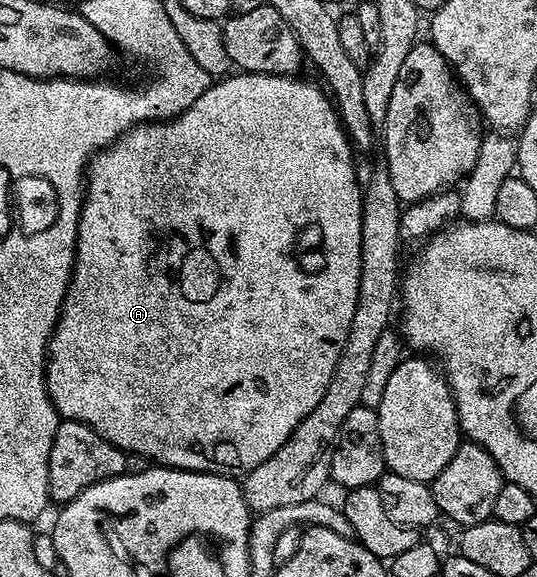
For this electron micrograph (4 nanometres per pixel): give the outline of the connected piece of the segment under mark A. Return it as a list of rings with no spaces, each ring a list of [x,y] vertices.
[[[234,73],[234,74],[235,74],[235,75],[231,75],[231,74],[228,74],[228,75],[227,75],[227,76],[226,76],[226,77],[223,77],[223,78],[227,78],[227,77],[228,77],[228,79],[223,79],[223,80],[221,80],[221,81],[220,81],[220,83],[219,83],[219,80],[218,80],[218,81],[215,81],[215,82],[212,82],[212,84],[211,84],[211,86],[210,86],[210,87],[207,87],[207,88],[206,88],[206,89],[205,89],[205,93],[201,93],[201,97],[197,97],[197,101],[193,101],[193,105],[189,105],[189,109],[185,109],[185,110],[184,110],[184,111],[182,111],[182,113],[181,113],[181,114],[180,114],[180,115],[176,115],[176,116],[175,116],[175,118],[173,118],[173,119],[165,119],[165,120],[162,120],[162,121],[152,121],[152,122],[149,122],[149,123],[136,123],[136,124],[135,124],[135,126],[134,126],[134,127],[131,127],[131,128],[130,128],[130,129],[128,129],[128,131],[127,131],[127,132],[125,132],[125,133],[124,133],[124,134],[123,134],[123,135],[120,135],[120,136],[119,136],[119,138],[118,138],[118,139],[114,139],[114,140],[113,140],[113,141],[112,141],[112,143],[110,143],[110,144],[109,144],[109,145],[108,145],[108,147],[104,147],[104,148],[102,148],[102,149],[100,149],[100,150],[98,150],[98,151],[96,151],[96,152],[95,152],[95,154],[94,154],[94,155],[92,155],[92,156],[91,156],[91,158],[90,158],[90,160],[89,160],[89,162],[88,162],[88,165],[87,165],[87,169],[86,169],[86,172],[85,172],[85,194],[84,194],[84,197],[83,197],[83,208],[82,208],[82,209],[81,209],[81,213],[80,213],[80,214],[79,214],[79,228],[78,228],[78,229],[77,229],[77,241],[76,241],[76,242],[75,242],[75,264],[74,264],[74,265],[73,265],[73,269],[72,269],[72,270],[71,270],[71,280],[70,280],[70,281],[69,281],[69,285],[68,285],[68,286],[67,286],[67,292],[66,292],[66,293],[65,293],[65,297],[64,297],[64,298],[63,298],[63,304],[62,304],[62,305],[61,305],[61,309],[60,309],[60,310],[59,310],[59,319],[58,319],[58,321],[57,321],[57,322],[55,322],[55,328],[54,328],[54,329],[53,329],[53,333],[52,333],[52,334],[51,334],[51,340],[49,340],[49,342],[47,342],[47,365],[46,365],[46,369],[47,369],[47,398],[49,398],[49,399],[51,399],[51,401],[52,401],[52,403],[53,403],[53,405],[54,405],[54,406],[55,406],[55,408],[56,408],[56,409],[57,409],[57,413],[58,413],[58,414],[59,414],[59,415],[60,415],[60,417],[62,417],[62,418],[63,418],[63,419],[72,419],[72,420],[73,420],[73,421],[77,421],[77,422],[78,422],[78,423],[84,423],[84,424],[85,424],[85,425],[89,425],[89,429],[93,429],[93,430],[94,430],[94,431],[95,431],[95,432],[97,432],[97,433],[98,433],[98,435],[100,435],[100,436],[101,436],[101,437],[105,437],[105,441],[109,441],[109,442],[110,442],[110,443],[112,443],[112,444],[113,444],[113,445],[117,445],[117,446],[118,446],[118,447],[120,447],[120,449],[122,449],[122,450],[123,450],[123,451],[125,451],[125,452],[128,452],[128,453],[130,453],[130,454],[131,454],[131,455],[132,455],[132,456],[135,456],[135,457],[138,457],[138,458],[140,458],[140,459],[149,459],[149,460],[151,460],[151,462],[152,462],[152,464],[155,464],[155,465],[158,465],[158,466],[160,466],[160,467],[176,467],[176,468],[177,468],[177,469],[181,469],[181,470],[182,470],[182,471],[208,471],[208,472],[209,472],[209,473],[213,473],[213,474],[214,474],[214,475],[229,475],[229,476],[232,476],[232,477],[242,477],[242,476],[244,476],[244,475],[246,475],[246,474],[247,474],[247,472],[248,472],[248,471],[252,471],[252,470],[253,470],[253,469],[257,469],[257,465],[261,465],[261,461],[269,461],[269,457],[273,457],[273,453],[277,453],[277,449],[281,449],[281,445],[285,445],[285,441],[289,441],[289,437],[290,437],[290,436],[291,436],[291,434],[292,434],[292,433],[293,433],[293,429],[297,429],[297,425],[301,425],[301,421],[305,421],[305,417],[309,417],[309,413],[313,413],[313,409],[317,409],[317,401],[321,401],[321,397],[325,397],[325,389],[329,389],[329,381],[330,381],[330,380],[331,380],[331,378],[332,378],[332,377],[333,377],[333,373],[334,373],[334,372],[335,372],[335,370],[336,370],[336,369],[337,369],[337,361],[338,361],[338,360],[339,360],[339,358],[340,358],[340,357],[341,357],[341,349],[345,349],[345,337],[349,337],[349,325],[353,325],[353,309],[357,309],[357,293],[358,293],[358,292],[359,292],[359,286],[360,286],[360,285],[361,285],[361,215],[362,215],[362,213],[363,213],[363,187],[362,187],[362,186],[361,186],[361,179],[360,179],[360,183],[359,183],[359,179],[358,179],[358,177],[357,177],[357,176],[355,176],[355,159],[354,159],[354,157],[355,157],[355,158],[356,158],[356,156],[355,156],[355,155],[354,155],[354,154],[353,154],[353,148],[352,148],[352,146],[351,146],[351,140],[350,140],[350,139],[348,139],[348,137],[347,137],[347,133],[346,133],[346,131],[344,131],[344,130],[343,130],[343,123],[342,123],[342,121],[341,121],[341,120],[339,120],[339,112],[338,112],[338,110],[336,110],[336,108],[335,108],[335,107],[334,107],[334,106],[333,106],[333,103],[332,103],[332,100],[331,100],[331,99],[330,99],[330,98],[329,98],[329,95],[328,95],[328,92],[327,92],[327,91],[326,91],[326,90],[324,90],[324,88],[323,88],[323,87],[322,87],[322,86],[319,86],[319,87],[320,87],[320,88],[319,88],[319,87],[314,87],[314,85],[313,85],[313,84],[311,84],[311,83],[306,83],[306,81],[305,81],[305,80],[303,80],[303,79],[295,79],[295,78],[299,78],[299,77],[296,77],[296,76],[295,76],[295,75],[294,75],[294,74],[291,74],[291,73],[288,73],[288,74],[285,74],[285,75],[253,75],[253,74],[250,74],[250,73]]]

